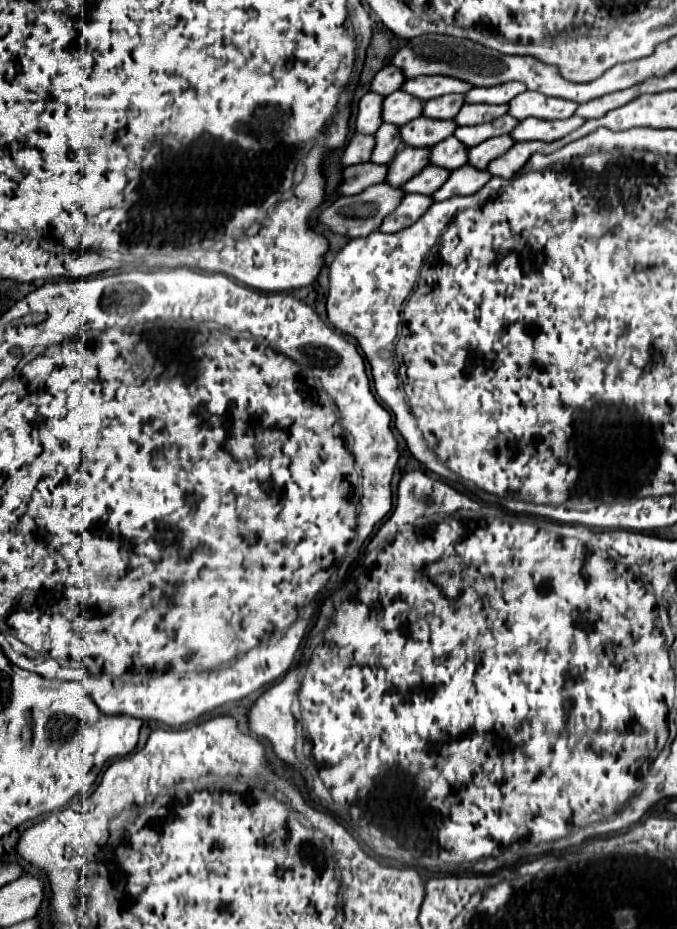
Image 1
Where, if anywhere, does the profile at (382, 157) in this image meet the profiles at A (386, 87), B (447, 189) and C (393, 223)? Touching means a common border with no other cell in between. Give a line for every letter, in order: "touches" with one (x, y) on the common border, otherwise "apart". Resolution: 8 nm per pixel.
A: apart
B: apart
C: apart

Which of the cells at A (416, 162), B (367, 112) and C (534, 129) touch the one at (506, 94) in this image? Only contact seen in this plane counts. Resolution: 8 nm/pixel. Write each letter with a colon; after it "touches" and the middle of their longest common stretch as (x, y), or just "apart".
A: apart
B: apart
C: apart

